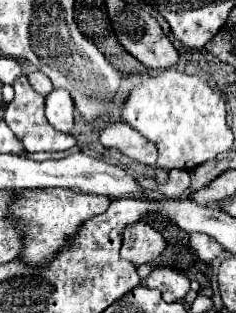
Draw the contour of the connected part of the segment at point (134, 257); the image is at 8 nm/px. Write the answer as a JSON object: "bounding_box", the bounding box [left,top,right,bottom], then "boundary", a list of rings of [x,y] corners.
{"bounding_box":[121,221,165,265],"boundary":[[[143,221],[127,225],[127,229],[123,231],[121,257],[135,265],[151,263],[161,255],[163,249],[165,249],[163,235]]]}

